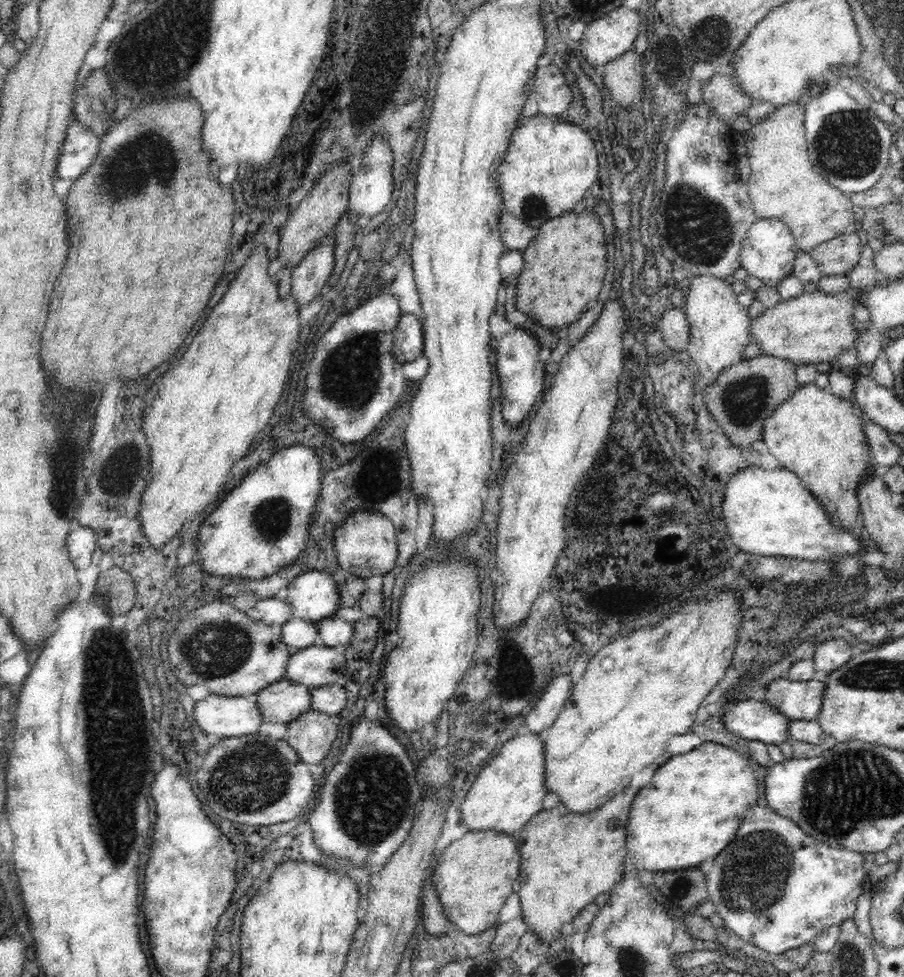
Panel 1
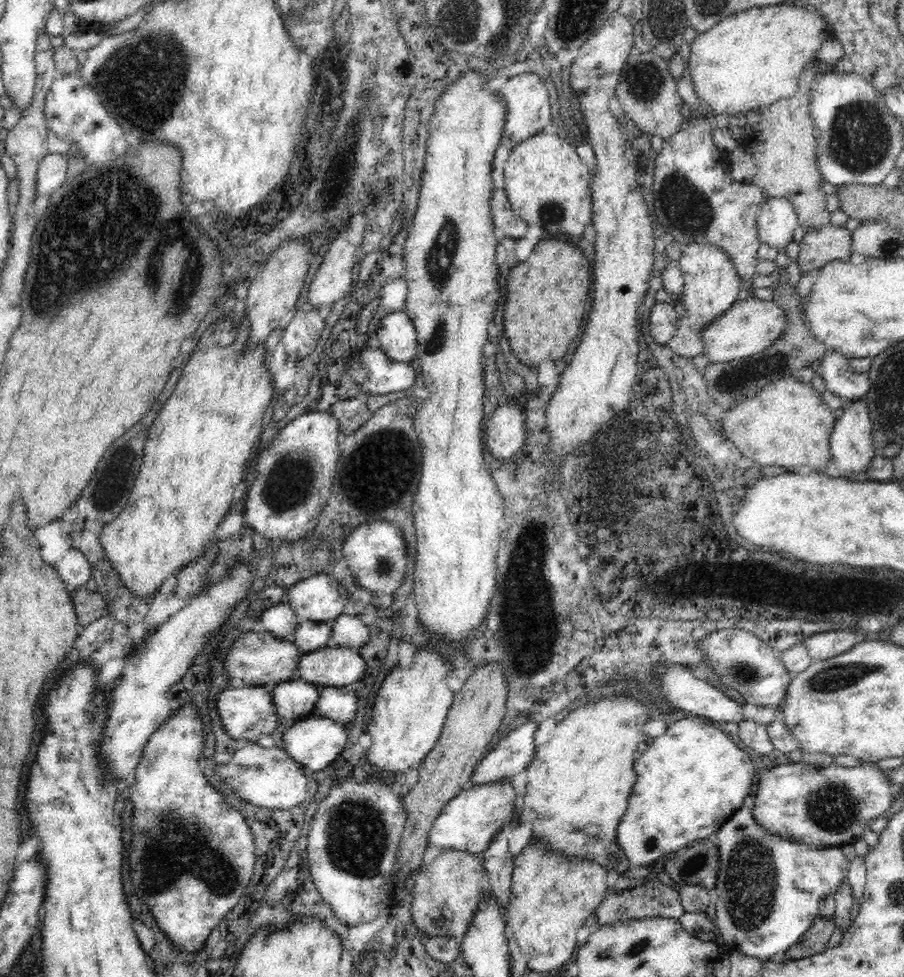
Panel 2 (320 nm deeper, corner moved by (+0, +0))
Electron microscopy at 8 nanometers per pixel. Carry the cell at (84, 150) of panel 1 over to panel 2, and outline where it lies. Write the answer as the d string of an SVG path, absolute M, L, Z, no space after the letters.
M48 153L38 165L37 196L51 196L68 178L68 159L65 153Z

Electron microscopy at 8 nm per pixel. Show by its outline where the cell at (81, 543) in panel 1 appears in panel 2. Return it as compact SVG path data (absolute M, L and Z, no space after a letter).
M68 549L56 568L60 579L70 592L84 589L92 576L92 566L88 564L86 555L79 549Z

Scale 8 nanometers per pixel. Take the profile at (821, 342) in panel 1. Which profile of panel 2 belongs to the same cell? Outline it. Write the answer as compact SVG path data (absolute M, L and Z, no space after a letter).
M754 296L737 300L726 312L711 320L701 330L704 354L712 364L730 362L754 356L770 348L785 329L785 310L773 300L764 301Z

